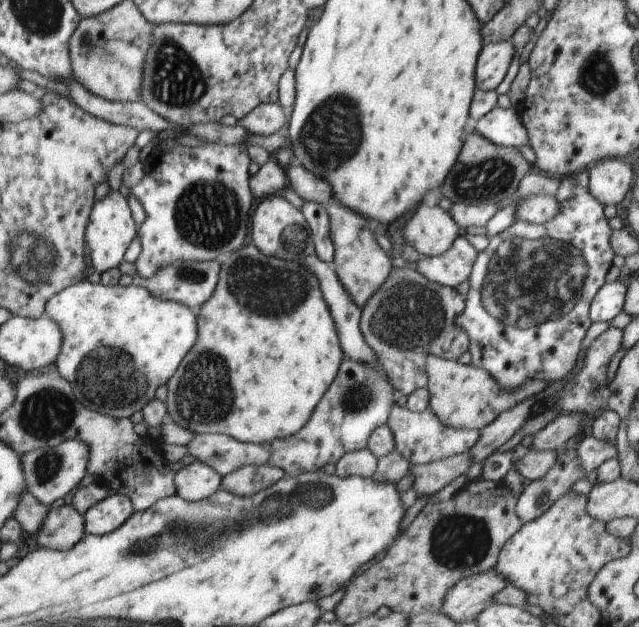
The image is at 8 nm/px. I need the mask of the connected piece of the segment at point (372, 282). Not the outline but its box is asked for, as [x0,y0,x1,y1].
[327,200,394,307]

